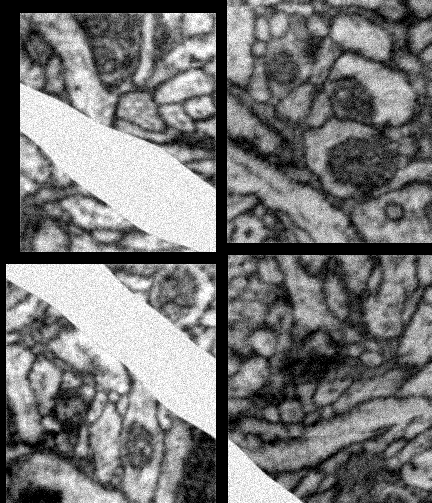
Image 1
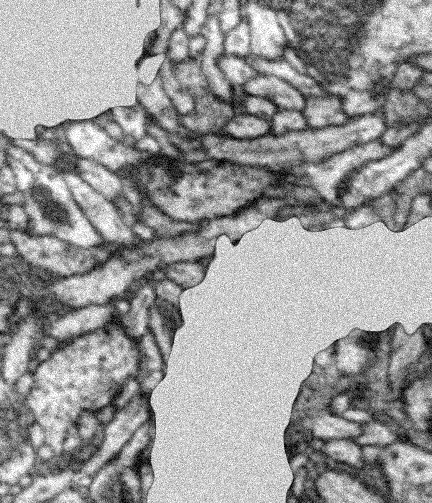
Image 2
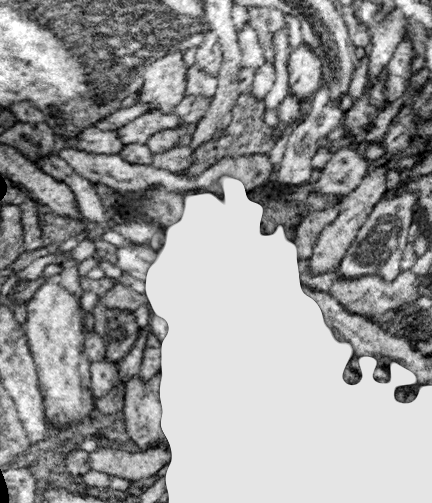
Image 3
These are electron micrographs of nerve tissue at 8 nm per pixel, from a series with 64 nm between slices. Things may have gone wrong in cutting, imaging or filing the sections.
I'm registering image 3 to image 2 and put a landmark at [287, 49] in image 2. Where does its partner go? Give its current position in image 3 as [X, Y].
[145, 84]

